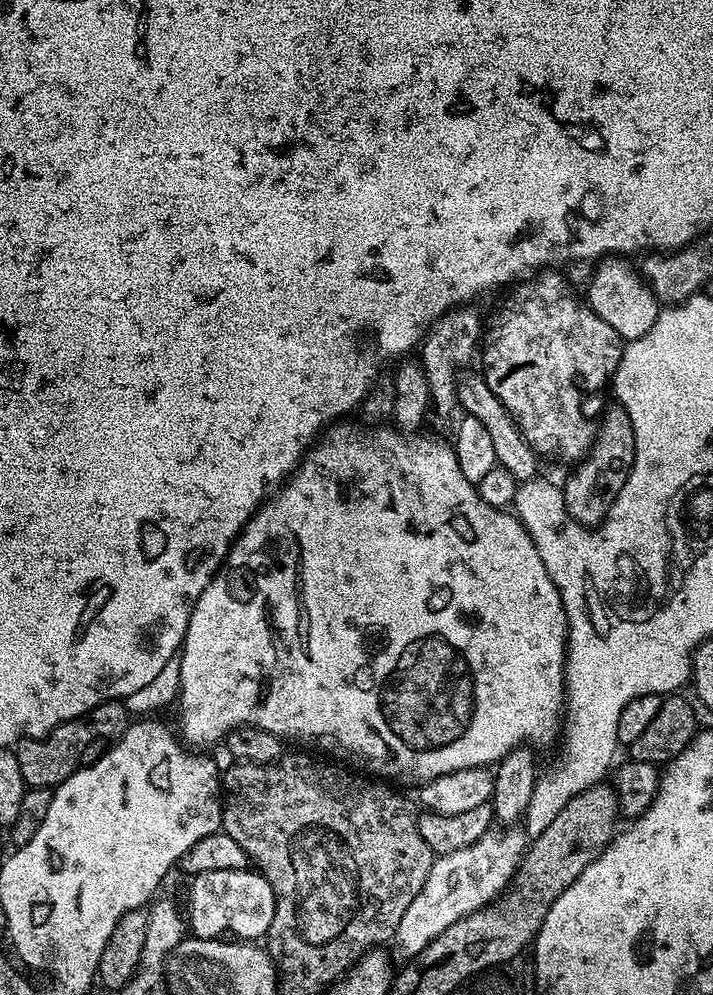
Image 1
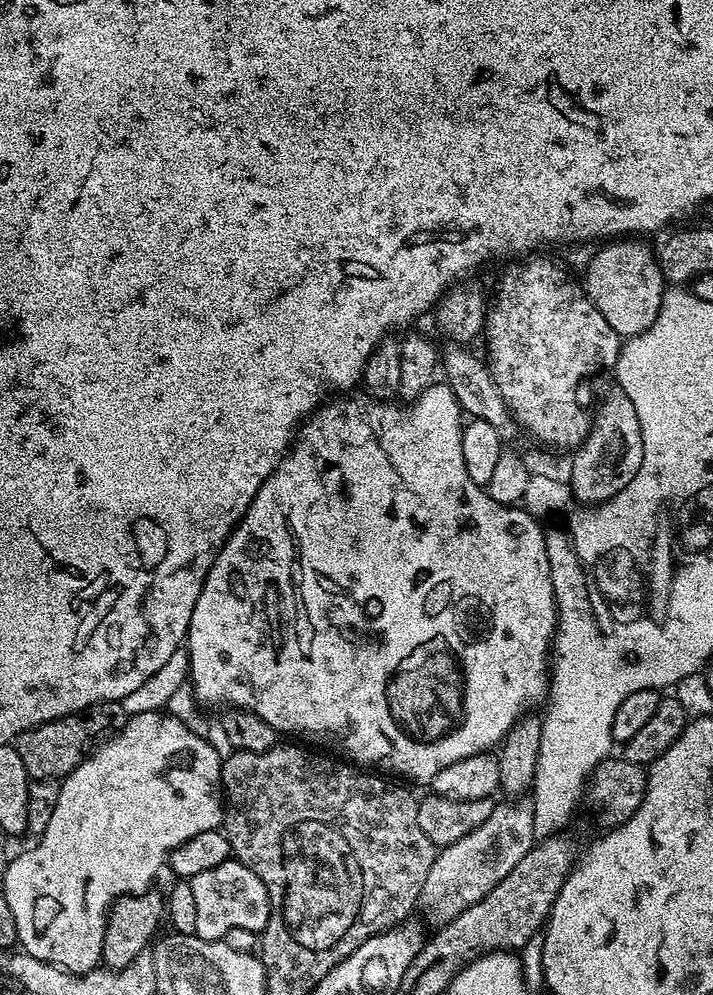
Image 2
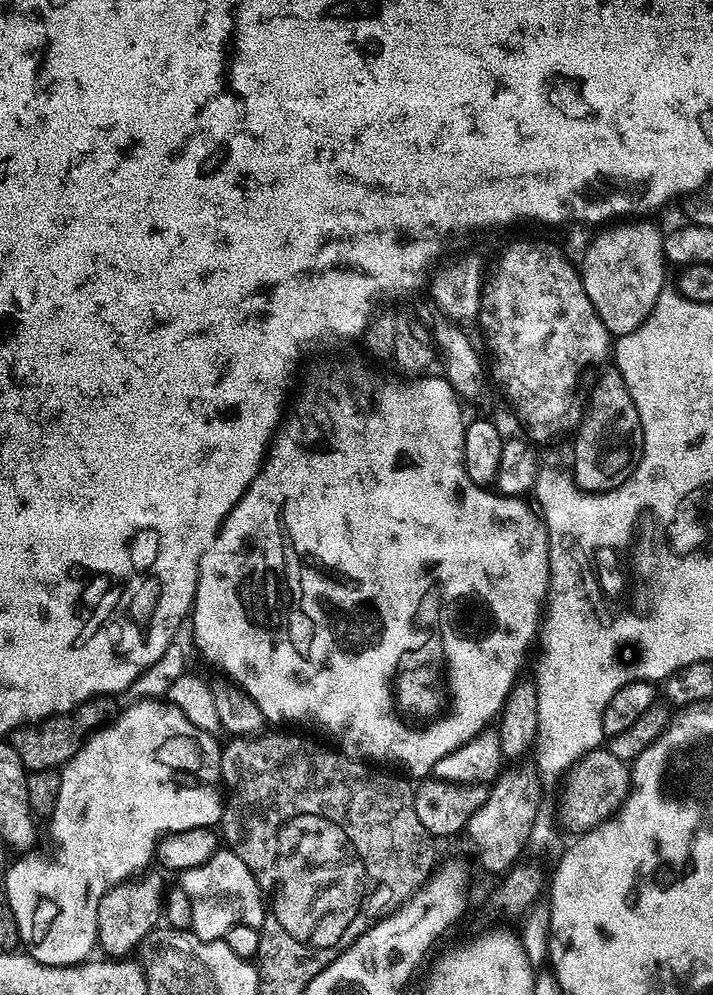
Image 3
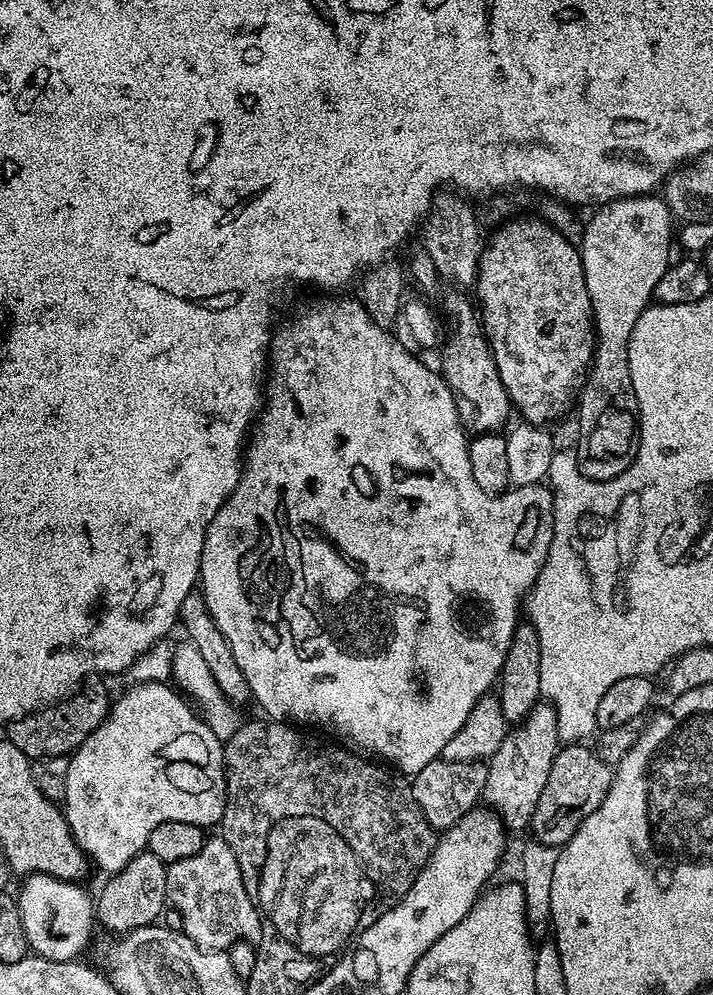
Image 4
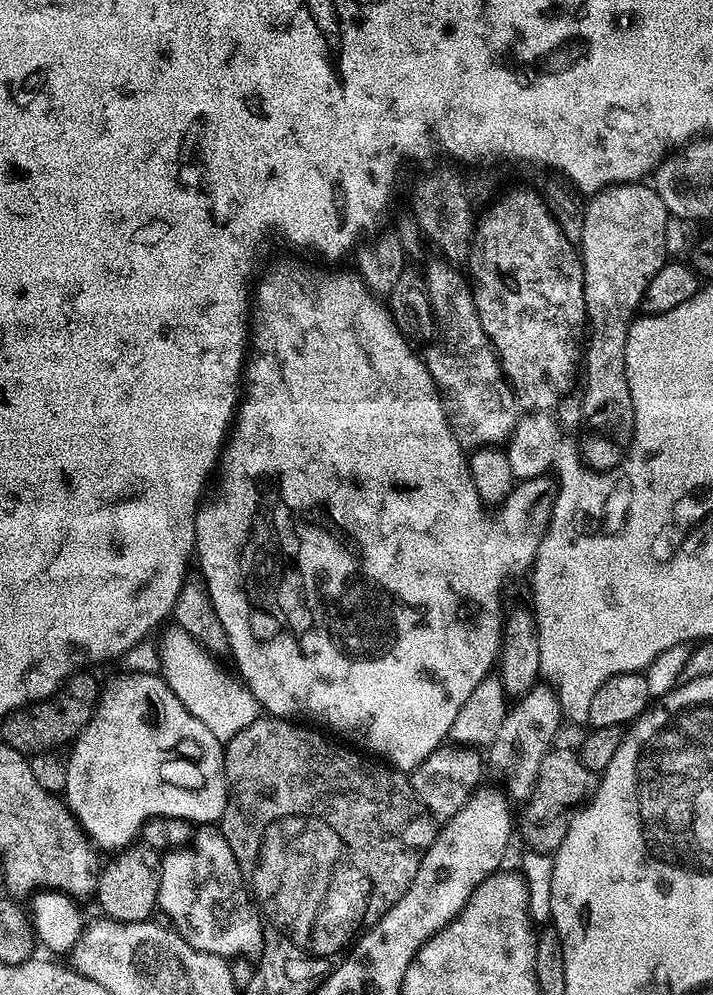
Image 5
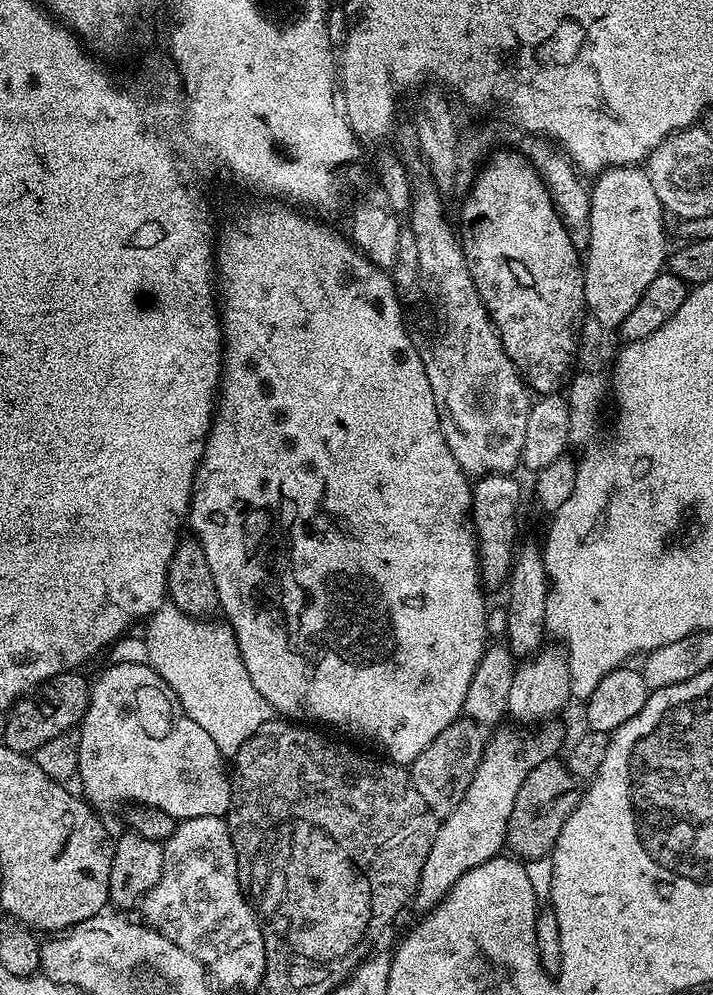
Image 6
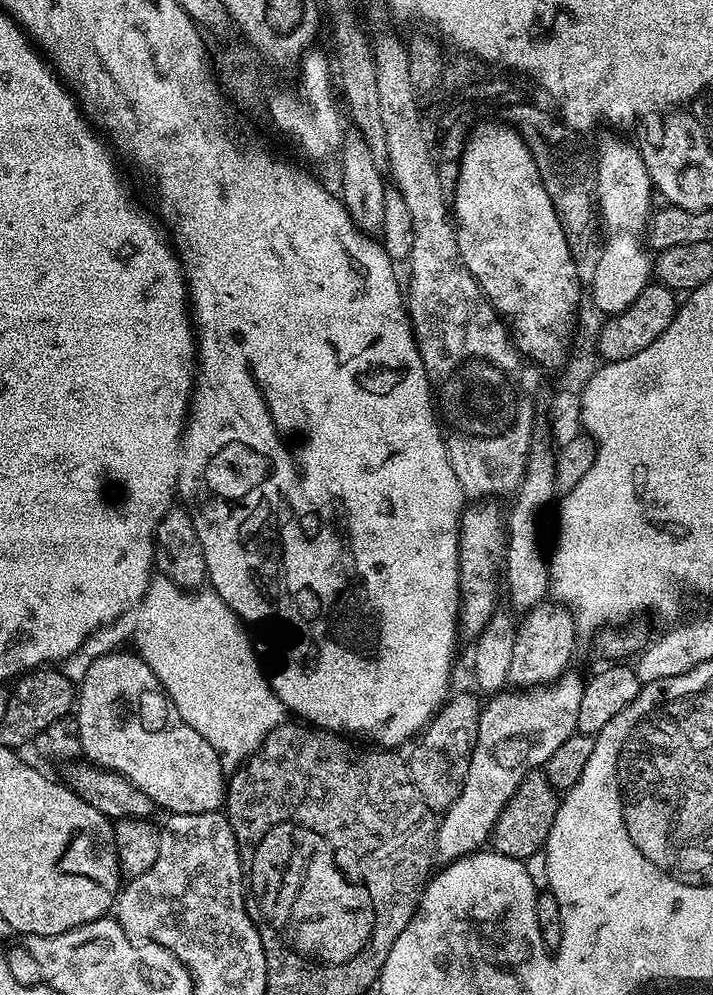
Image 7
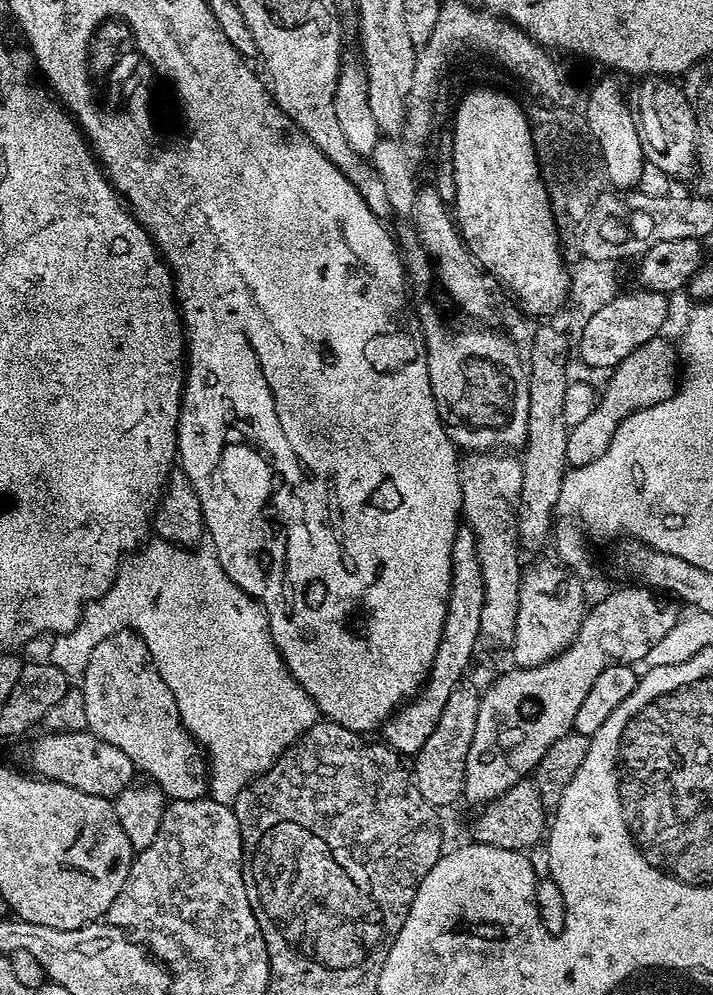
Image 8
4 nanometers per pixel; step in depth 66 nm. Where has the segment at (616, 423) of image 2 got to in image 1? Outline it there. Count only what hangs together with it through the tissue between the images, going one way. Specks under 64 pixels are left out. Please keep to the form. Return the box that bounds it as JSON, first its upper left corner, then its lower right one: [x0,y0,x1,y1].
[562,406,635,526]

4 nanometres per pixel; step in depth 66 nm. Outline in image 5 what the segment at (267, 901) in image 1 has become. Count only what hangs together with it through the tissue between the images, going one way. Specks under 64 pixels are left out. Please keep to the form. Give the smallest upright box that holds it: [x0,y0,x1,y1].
[156,827,264,958]

